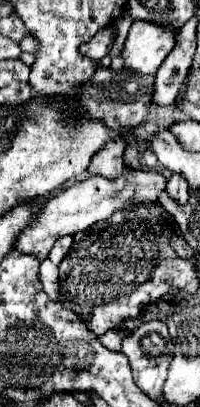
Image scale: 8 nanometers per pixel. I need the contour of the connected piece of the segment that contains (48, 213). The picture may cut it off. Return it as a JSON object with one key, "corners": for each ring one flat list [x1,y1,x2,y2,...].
{"corners":[[124,168,122,176,116,180,104,180,102,176,90,176,84,182,78,182,56,196,52,196,36,216,32,216,30,224,20,232,16,240,16,250,34,254,38,260,48,258,50,248,60,236,66,234,76,234,80,230,86,230,98,222,108,220,115,211,122,210,130,202,144,202,144,200,158,200,158,194,166,188,166,178,160,172,154,170,134,170,134,168]]}

